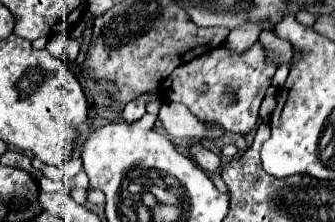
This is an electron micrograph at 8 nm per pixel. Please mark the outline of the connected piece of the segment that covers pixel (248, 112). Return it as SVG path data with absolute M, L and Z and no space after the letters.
M259 42L243 54L233 54L219 46L175 68L161 86L165 86L165 100L185 104L201 122L223 126L223 130L229 132L247 134L257 124L259 106L265 90L271 86L275 70L275 64L265 62L265 52Z

